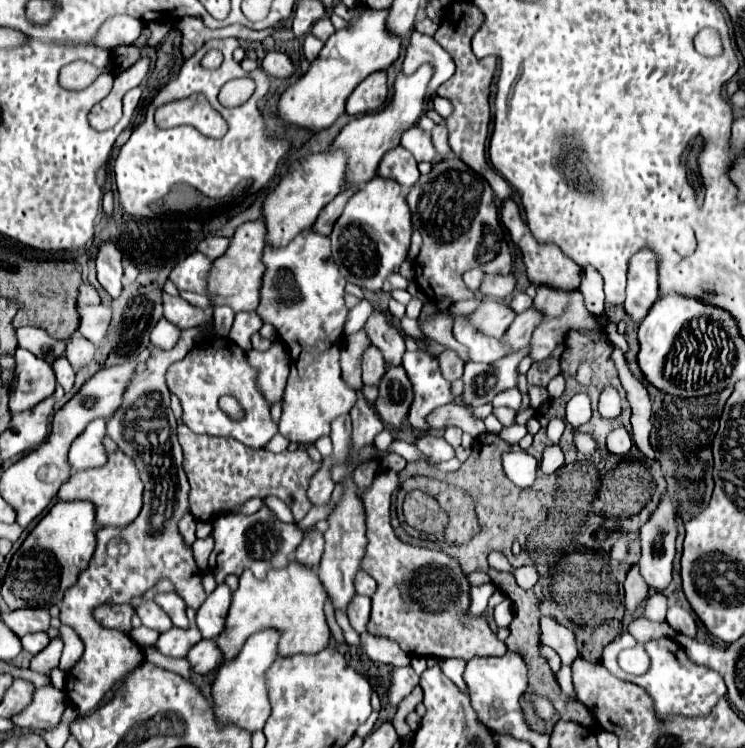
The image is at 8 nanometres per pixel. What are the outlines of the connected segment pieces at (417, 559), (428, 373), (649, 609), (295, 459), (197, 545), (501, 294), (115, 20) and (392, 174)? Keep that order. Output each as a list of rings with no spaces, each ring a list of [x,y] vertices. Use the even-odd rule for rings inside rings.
[[[381,468],[371,486],[363,492],[369,544],[361,568],[377,582],[377,590],[371,596],[373,610],[367,632],[397,642],[407,656],[461,660],[471,660],[475,656],[503,656],[507,646],[489,628],[485,612],[479,616],[469,614],[471,584],[467,574],[461,570],[459,560],[437,550],[403,544],[395,536],[389,508],[391,496],[397,488],[399,474]]]
[[[425,350],[405,352],[403,368],[415,392],[415,400],[409,412],[409,422],[411,426],[415,426],[413,430],[417,430],[419,434],[429,434],[431,428],[421,428],[425,426],[425,418],[435,408],[441,408],[455,400],[455,396],[451,394],[451,382],[443,378],[437,358],[433,358]]]
[[[653,594],[645,600],[643,606],[643,618],[651,622],[665,622],[665,612],[667,612],[667,600],[661,594]]]
[[[179,424],[177,438],[183,448],[183,468],[189,480],[189,506],[191,514],[201,522],[213,522],[223,514],[239,512],[241,506],[249,498],[267,498],[275,496],[283,500],[293,516],[295,522],[303,520],[303,516],[311,510],[311,502],[307,498],[309,480],[319,470],[319,462],[313,462],[305,448],[297,452],[279,452],[273,454],[267,448],[253,450],[243,446],[233,438],[215,438],[207,434],[193,434],[185,424]]]
[[[205,538],[205,540],[195,540],[193,542],[193,554],[195,554],[195,562],[201,570],[207,570],[207,558],[213,550],[213,538]]]
[[[489,274],[489,276],[485,276],[485,280],[481,284],[481,294],[505,300],[505,298],[509,298],[513,294],[515,284],[517,284],[517,280],[515,280],[513,274],[505,274],[505,276],[501,276],[501,274],[491,276]]]
[[[113,16],[109,18],[99,34],[97,34],[97,44],[107,50],[115,50],[119,46],[129,46],[141,36],[141,22],[131,16]]]
[[[397,146],[395,150],[387,152],[379,164],[379,176],[387,180],[395,180],[401,186],[411,188],[419,180],[419,168],[415,158],[403,148]]]

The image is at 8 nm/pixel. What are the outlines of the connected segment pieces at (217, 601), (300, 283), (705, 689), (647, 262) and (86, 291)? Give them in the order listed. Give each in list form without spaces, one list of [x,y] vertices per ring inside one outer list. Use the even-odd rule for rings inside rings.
[[[219,584],[197,610],[197,626],[203,638],[217,638],[225,628],[225,618],[231,606],[231,588]]]
[[[311,228],[297,234],[287,246],[265,246],[263,262],[267,270],[257,314],[263,322],[275,326],[291,354],[291,374],[283,394],[279,432],[291,442],[313,444],[313,440],[327,436],[329,424],[339,414],[349,412],[357,400],[355,390],[343,382],[339,366],[349,314],[343,300],[347,282],[331,258],[329,236],[317,234]]]
[[[623,632],[621,636],[617,636],[613,642],[609,642],[603,648],[601,664],[611,674],[615,674],[617,678],[627,680],[627,682],[633,682],[633,684],[644,688],[651,696],[653,706],[655,706],[655,712],[657,712],[657,716],[661,720],[665,720],[669,716],[705,718],[705,714],[711,714],[713,706],[727,694],[727,687],[722,676],[717,672],[713,672],[713,670],[709,670],[709,668],[705,668],[705,666],[693,664],[685,654],[683,648],[674,639],[671,640],[671,638],[659,638],[645,642],[645,652],[647,652],[651,661],[649,670],[641,676],[627,674],[627,672],[619,668],[617,654],[621,650],[625,650],[625,648],[633,648],[635,644],[637,644],[637,640],[629,632]],[[697,700],[701,700],[701,702],[697,702]]]
[[[639,250],[629,260],[629,274],[627,274],[627,298],[625,310],[635,320],[641,322],[653,302],[659,296],[659,282],[657,282],[657,254],[653,250]]]
[[[85,282],[79,290],[79,306],[91,306],[91,304],[97,304],[97,302],[99,302],[97,290],[89,282]]]

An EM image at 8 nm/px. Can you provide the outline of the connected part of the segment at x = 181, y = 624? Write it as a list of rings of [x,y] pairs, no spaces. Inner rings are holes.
[[[157,594],[155,602],[169,614],[169,618],[173,620],[173,624],[177,628],[189,628],[187,616],[185,616],[185,602],[183,598],[179,598],[177,594]]]

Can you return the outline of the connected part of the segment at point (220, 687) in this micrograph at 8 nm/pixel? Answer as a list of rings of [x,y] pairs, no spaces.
[[[259,630],[257,634],[249,636],[247,642],[243,644],[241,652],[225,662],[219,670],[217,676],[213,680],[213,702],[215,702],[215,716],[217,720],[223,724],[233,722],[239,728],[245,728],[249,732],[255,730],[263,730],[269,714],[271,714],[271,706],[269,706],[269,694],[267,694],[267,686],[265,686],[265,670],[269,670],[269,666],[281,658],[277,654],[279,648],[279,638],[281,632],[279,630]]]

